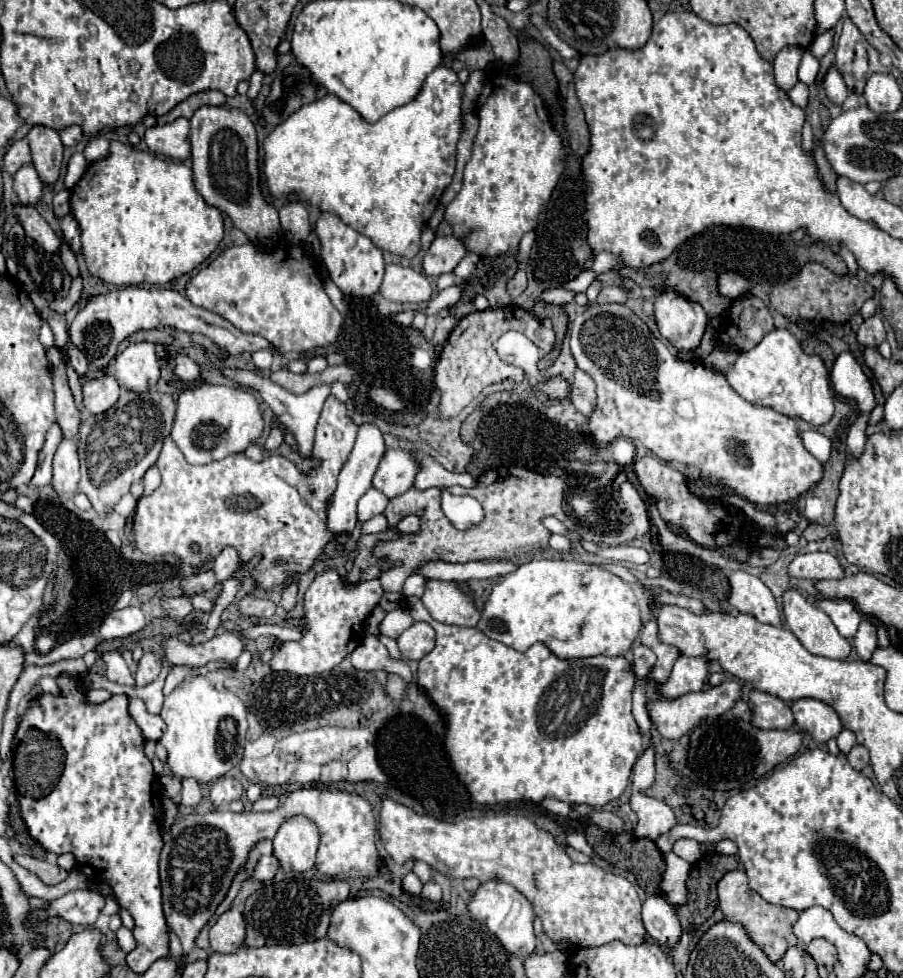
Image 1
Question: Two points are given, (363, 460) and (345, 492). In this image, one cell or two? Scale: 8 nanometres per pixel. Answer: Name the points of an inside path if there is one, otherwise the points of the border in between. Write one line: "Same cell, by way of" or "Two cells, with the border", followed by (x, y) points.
Same cell, by way of (353, 470)

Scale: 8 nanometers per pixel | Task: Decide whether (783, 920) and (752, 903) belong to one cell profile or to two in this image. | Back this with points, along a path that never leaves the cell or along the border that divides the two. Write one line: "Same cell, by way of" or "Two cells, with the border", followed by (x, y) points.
Same cell, by way of (769, 909)

